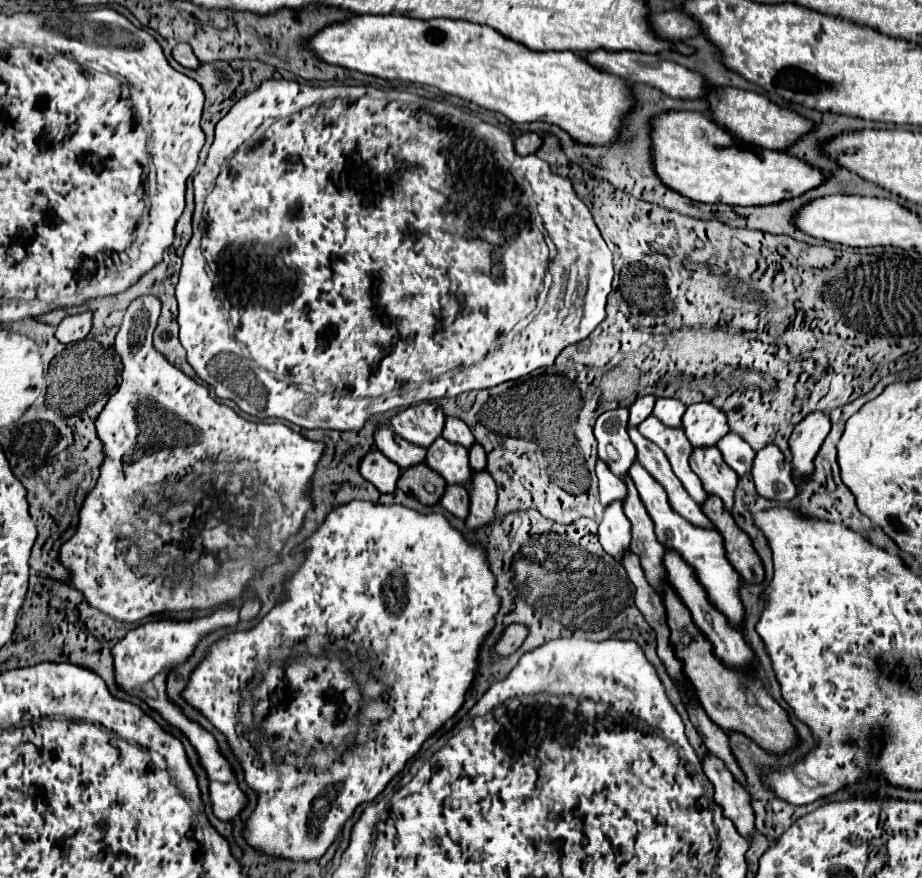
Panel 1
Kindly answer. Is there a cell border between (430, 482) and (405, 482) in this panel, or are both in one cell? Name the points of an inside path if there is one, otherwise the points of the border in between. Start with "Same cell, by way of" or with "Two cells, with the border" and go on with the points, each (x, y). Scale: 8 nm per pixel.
Same cell, by way of (418, 481)

